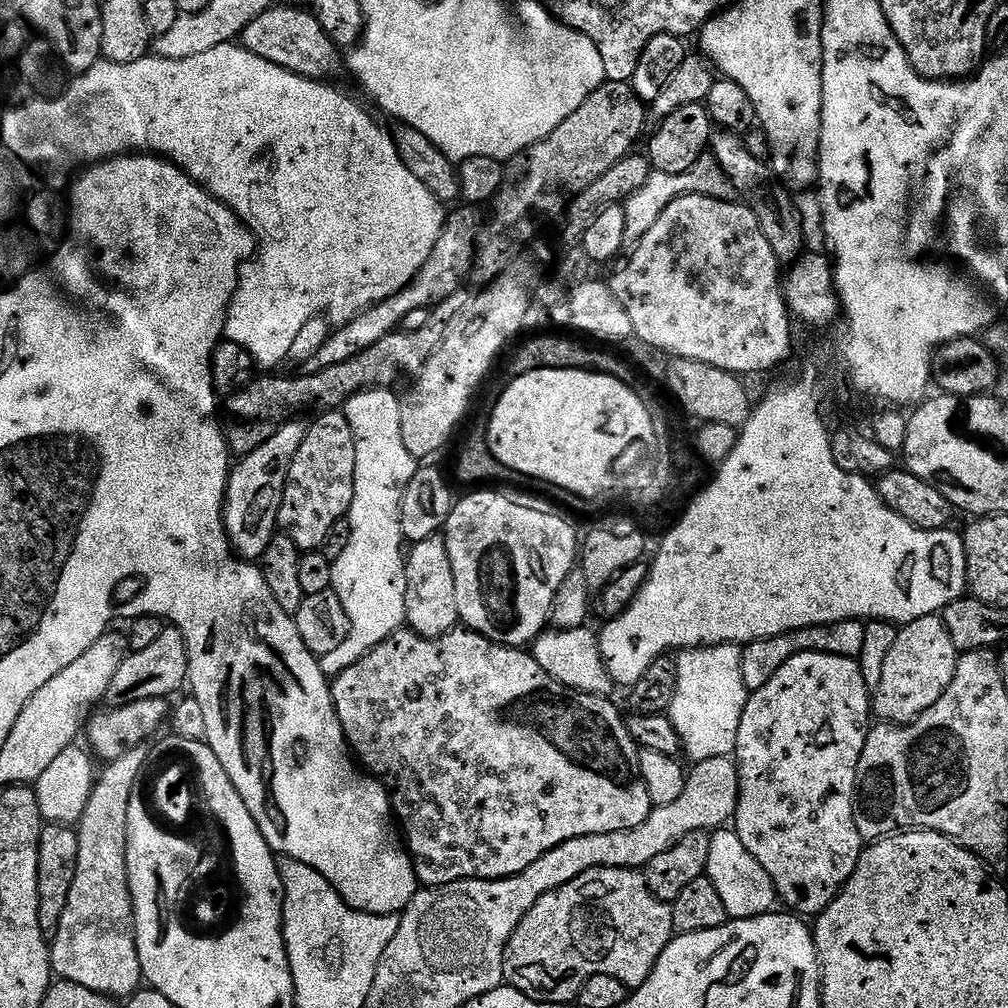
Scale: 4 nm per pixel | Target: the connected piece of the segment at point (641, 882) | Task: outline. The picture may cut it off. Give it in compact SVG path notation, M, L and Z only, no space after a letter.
M591 868L586 870L586 874L578 874L578 878L566 882L566 886L558 886L554 890L542 894L542 898L538 898L538 902L534 902L534 906L530 906L526 918L522 918L522 922L518 922L518 926L506 946L504 978L507 987L516 988L532 1000L542 1000L548 1006L552 1006L552 1004L568 1004L571 1000L573 1003L579 997L582 985L598 974L610 974L610 978L618 978L618 982L622 982L630 990L635 990L642 986L642 982L646 982L646 978L650 978L650 974L654 970L662 950L666 950L666 946L672 939L674 939L674 929L672 927L671 903L666 900L660 900L653 895L648 888L643 871L634 868Z

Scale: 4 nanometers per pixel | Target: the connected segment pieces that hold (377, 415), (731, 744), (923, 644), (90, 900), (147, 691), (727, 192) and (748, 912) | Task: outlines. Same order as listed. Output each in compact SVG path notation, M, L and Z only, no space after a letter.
M373 388L371 390L365 390L360 392L356 396L351 396L350 399L345 402L343 406L343 414L346 419L350 422L350 430L354 430L354 446L356 447L356 465L354 466L354 502L352 503L352 508L348 511L348 515L346 517L348 521L348 525L350 526L350 538L348 539L348 545L346 546L346 550L342 550L342 558L338 558L337 560L332 561L332 586L331 591L335 592L336 597L342 602L342 610L346 610L346 618L348 619L348 637L346 638L346 642L342 642L342 646L338 646L338 650L332 651L330 654L326 654L325 656L319 657L320 661L320 668L324 672L325 676L329 678L335 678L340 676L349 668L350 666L354 666L354 662L358 662L367 652L370 650L374 650L374 646L378 646L383 640L386 638L390 638L390 634L394 634L395 632L401 631L405 627L406 624L406 574L404 573L404 561L406 559L406 552L405 552L405 544L406 541L404 539L404 531L402 530L402 522L400 521L400 507L402 506L402 494L406 490L406 486L410 482L410 478L414 478L414 474L416 473L416 469L418 467L418 460L417 457L411 456L409 452L406 450L406 442L402 442L402 410L400 409L402 400L401 397L398 395L395 396L395 391L389 390L387 388Z
M702 648L687 649L686 656L696 661L693 662L692 668L678 668L677 688L674 690L670 709L683 755L688 755L689 761L692 762L731 757L736 751L742 710L750 695L742 682L742 651L733 651L732 668L704 668L700 659L706 656L706 652Z
M939 615L918 618L903 625L882 666L882 682L874 689L872 711L875 719L885 724L911 724L946 694L946 686L954 682L957 659L954 642Z
M144 746L130 750L130 754L122 754L122 758L111 761L105 767L108 769L105 772L101 771L97 775L96 784L90 794L90 802L86 802L86 810L78 822L78 831L76 833L76 837L78 838L78 870L74 870L74 886L70 886L70 898L66 898L66 910L62 910L62 922L58 922L55 933L50 940L52 970L59 979L78 982L78 986L86 986L86 990L94 990L98 994L113 998L133 996L142 984L140 959L138 958L138 946L136 945L136 919L134 918L132 895L130 894L130 886L128 885L128 863L126 862L126 854L128 853L127 815L130 807L130 794L134 787L134 782L138 779L139 771L142 770L143 763L146 762L148 751L149 749Z
M168 626L151 646L146 646L146 650L129 651L122 666L118 666L118 674L114 674L114 682L110 682L106 700L112 708L121 708L130 702L142 702L159 696L168 698L171 692L185 687L187 678L188 647L184 636L175 626Z
M705 154L694 167L686 170L686 174L662 174L653 171L652 176L646 178L646 186L642 186L638 194L630 194L630 198L622 205L626 216L625 241L635 242L644 237L650 226L658 222L658 214L662 214L662 210L666 210L666 206L670 206L670 202L674 202L679 196L709 196L730 201L737 199L730 178L726 178L722 166L718 166L718 162L711 154Z
M734 830L713 831L711 838L706 875L714 882L714 890L718 890L729 917L734 920L745 920L773 911L778 900L774 882L770 874L766 874L762 866L758 866L758 858L754 858L754 854L750 854L750 850L742 846L742 838L738 838Z

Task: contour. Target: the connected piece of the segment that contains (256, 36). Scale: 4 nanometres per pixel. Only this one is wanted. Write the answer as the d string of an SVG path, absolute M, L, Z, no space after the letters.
M273 6L266 10L264 14L254 19L250 26L246 26L242 35L242 46L250 50L250 54L258 54L258 58L266 58L274 62L274 66L290 70L298 74L304 80L323 80L327 81L328 76L335 74L339 68L342 68L342 52L336 47L336 43L322 30L318 18L311 11L303 12L300 8L280 8Z

